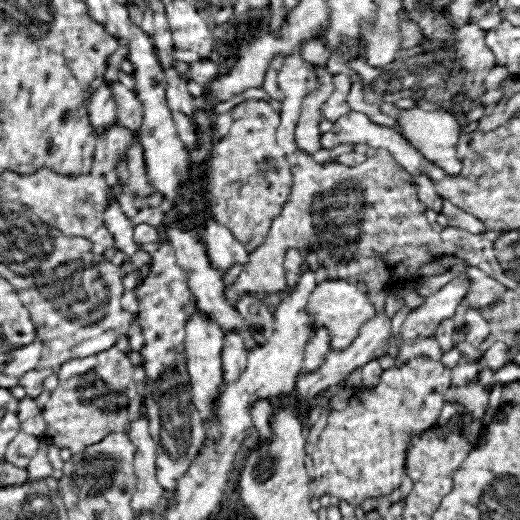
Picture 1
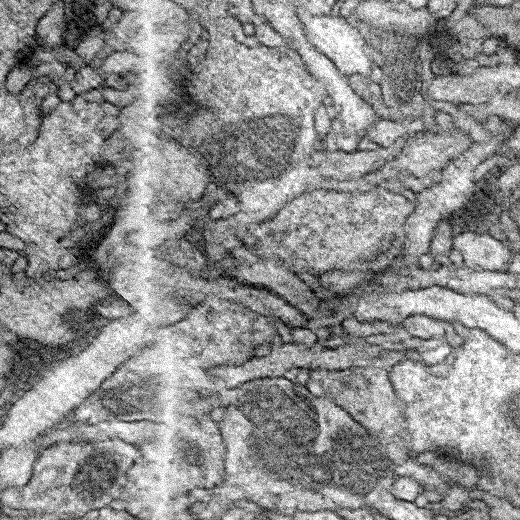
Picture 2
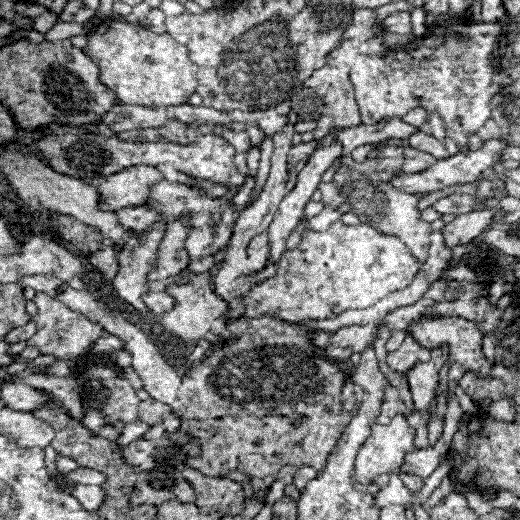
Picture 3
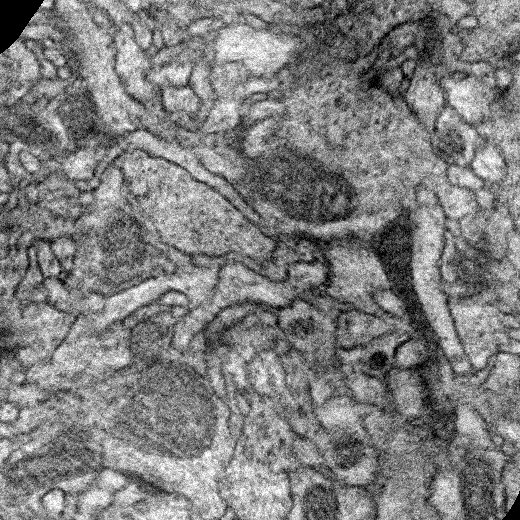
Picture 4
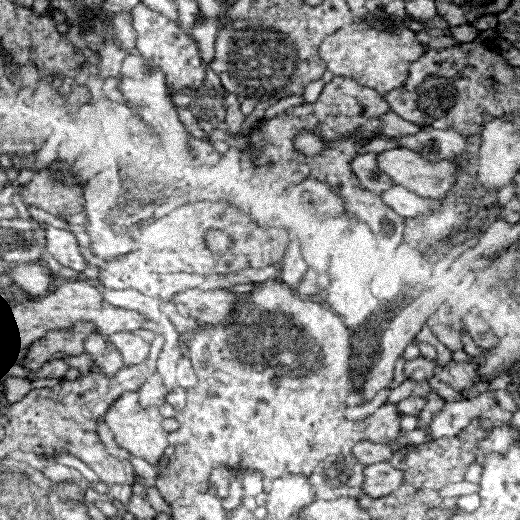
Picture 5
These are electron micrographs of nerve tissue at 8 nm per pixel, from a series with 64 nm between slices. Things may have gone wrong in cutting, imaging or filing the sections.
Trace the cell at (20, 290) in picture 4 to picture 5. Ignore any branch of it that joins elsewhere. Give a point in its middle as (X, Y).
(78, 97)

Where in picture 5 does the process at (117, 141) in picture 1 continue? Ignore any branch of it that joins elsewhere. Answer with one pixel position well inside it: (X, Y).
(162, 44)

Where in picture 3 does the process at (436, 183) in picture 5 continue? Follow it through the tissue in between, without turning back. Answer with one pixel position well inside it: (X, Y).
(130, 188)

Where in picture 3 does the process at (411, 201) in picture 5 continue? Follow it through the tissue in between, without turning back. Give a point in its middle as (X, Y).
(139, 218)

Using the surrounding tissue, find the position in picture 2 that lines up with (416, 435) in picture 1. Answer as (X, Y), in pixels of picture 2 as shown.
(37, 132)

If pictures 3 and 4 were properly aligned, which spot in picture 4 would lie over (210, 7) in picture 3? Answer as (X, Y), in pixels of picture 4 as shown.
(176, 499)

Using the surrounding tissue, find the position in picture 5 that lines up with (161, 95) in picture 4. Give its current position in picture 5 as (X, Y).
(109, 340)

